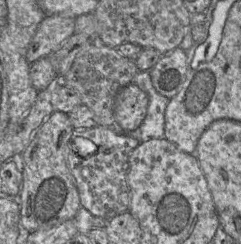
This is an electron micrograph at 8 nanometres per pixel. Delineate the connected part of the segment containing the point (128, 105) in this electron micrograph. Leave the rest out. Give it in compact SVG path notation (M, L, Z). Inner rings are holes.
M131 83L122 88L114 102L114 119L117 127L130 132L140 126L147 114L149 98L147 93Z

